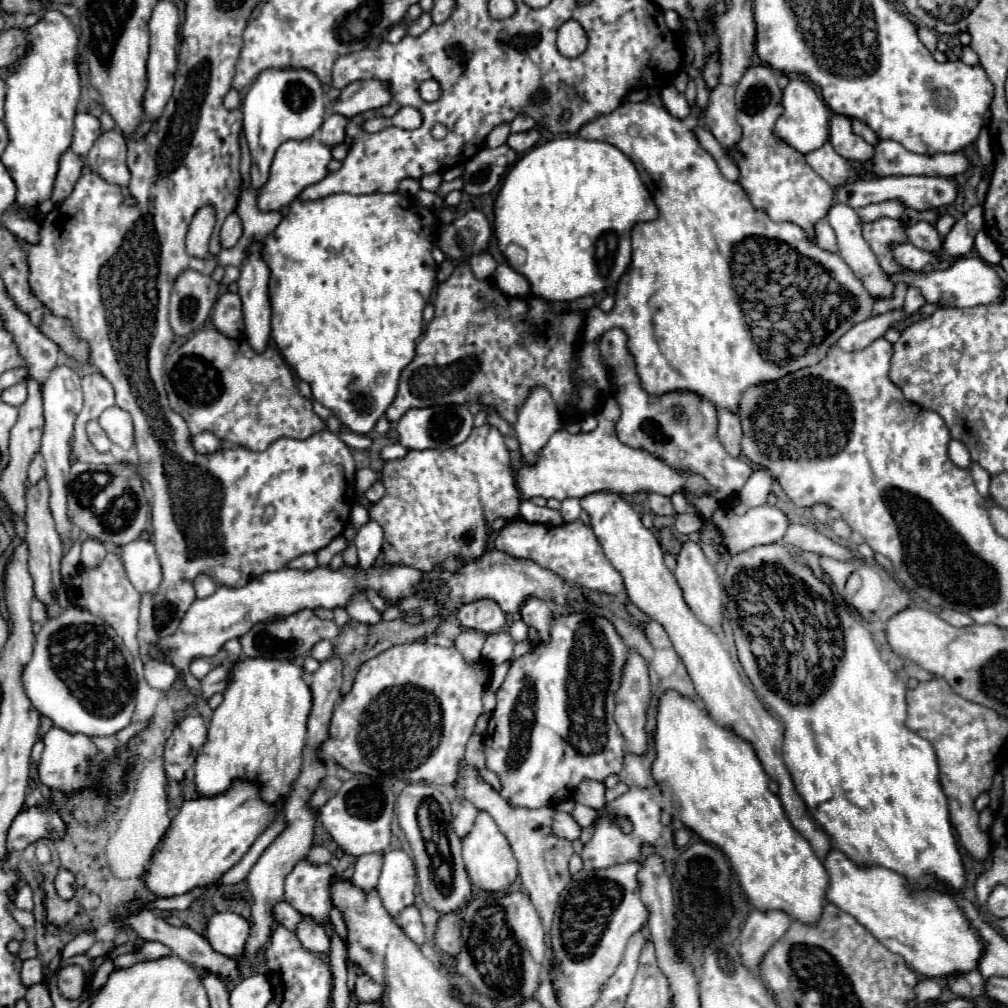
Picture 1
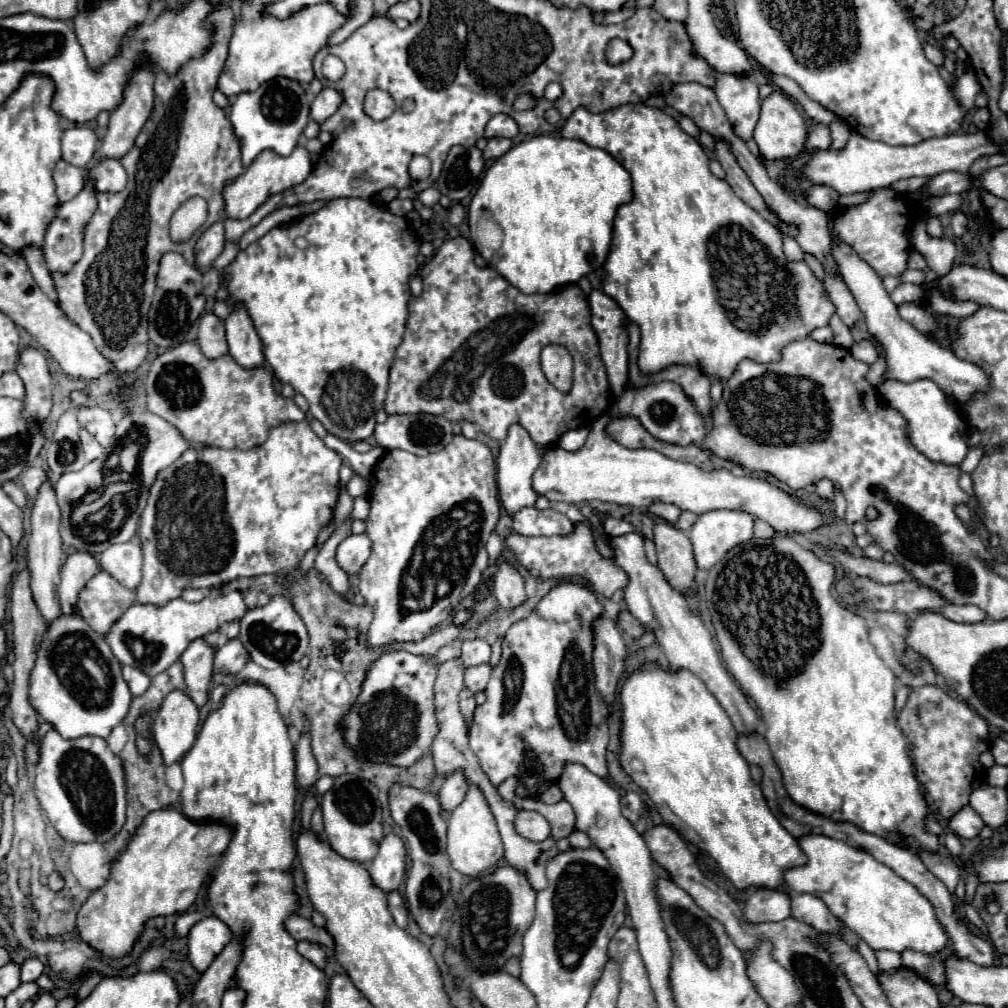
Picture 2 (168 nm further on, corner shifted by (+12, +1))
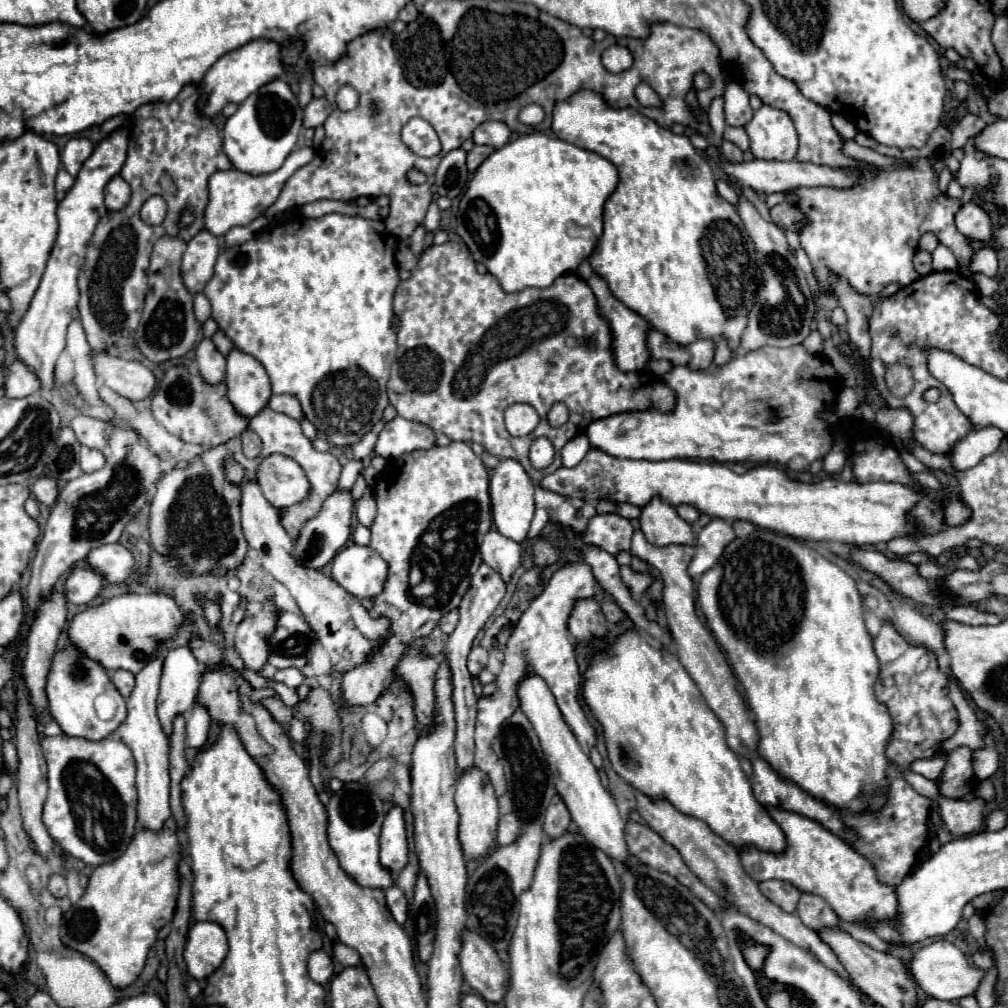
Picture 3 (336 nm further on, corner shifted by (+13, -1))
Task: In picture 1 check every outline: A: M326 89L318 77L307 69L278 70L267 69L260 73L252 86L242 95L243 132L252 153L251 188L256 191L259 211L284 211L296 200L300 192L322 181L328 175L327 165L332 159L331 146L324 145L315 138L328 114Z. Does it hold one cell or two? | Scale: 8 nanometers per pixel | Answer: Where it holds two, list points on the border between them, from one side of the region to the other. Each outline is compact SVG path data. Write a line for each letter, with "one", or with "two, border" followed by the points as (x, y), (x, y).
A: two, border (314, 136), (302, 140), (286, 140), (275, 151), (267, 178), (256, 191)

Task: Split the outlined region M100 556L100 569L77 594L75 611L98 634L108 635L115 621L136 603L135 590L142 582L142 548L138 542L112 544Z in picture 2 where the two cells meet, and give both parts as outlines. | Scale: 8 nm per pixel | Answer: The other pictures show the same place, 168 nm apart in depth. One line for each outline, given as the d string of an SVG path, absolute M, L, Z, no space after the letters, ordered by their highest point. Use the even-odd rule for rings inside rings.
M124 542L119 544L112 544L109 548L106 548L100 556L100 569L102 571L109 572L111 576L118 580L119 584L123 587L135 591L138 585L142 582L142 548L138 542Z
M98 570L98 572L86 582L85 587L77 594L75 611L90 624L98 634L108 635L115 621L122 617L123 613L136 603L136 593L118 583L109 572Z

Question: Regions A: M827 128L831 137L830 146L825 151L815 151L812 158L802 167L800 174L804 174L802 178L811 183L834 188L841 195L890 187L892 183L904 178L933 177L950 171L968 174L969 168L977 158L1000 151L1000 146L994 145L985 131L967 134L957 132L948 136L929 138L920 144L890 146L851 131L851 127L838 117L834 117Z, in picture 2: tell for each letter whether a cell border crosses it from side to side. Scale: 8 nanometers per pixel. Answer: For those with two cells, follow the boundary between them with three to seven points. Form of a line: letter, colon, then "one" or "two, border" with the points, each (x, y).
A: two, border (851, 131), (847, 142), (840, 149), (826, 150)

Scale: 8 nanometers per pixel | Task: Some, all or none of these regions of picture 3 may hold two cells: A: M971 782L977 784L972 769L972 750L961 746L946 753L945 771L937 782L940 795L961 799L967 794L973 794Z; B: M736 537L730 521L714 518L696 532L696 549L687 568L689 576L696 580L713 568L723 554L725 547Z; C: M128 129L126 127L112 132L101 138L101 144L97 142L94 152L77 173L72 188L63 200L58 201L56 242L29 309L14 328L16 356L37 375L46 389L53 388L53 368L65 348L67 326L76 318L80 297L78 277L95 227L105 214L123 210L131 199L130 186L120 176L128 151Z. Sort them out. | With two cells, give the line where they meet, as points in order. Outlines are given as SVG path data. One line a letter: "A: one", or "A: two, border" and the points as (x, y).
A: one
B: one
C: two, border (119, 175), (116, 174), (104, 187), (103, 202), (108, 211)

